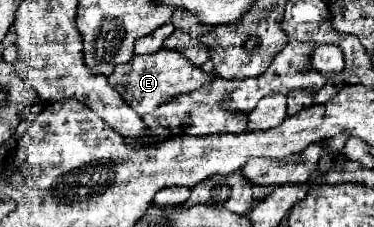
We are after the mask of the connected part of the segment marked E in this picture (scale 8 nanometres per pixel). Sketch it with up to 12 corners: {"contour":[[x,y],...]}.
{"contour":[[178,50],[134,56],[108,76],[142,116],[214,82]]}

